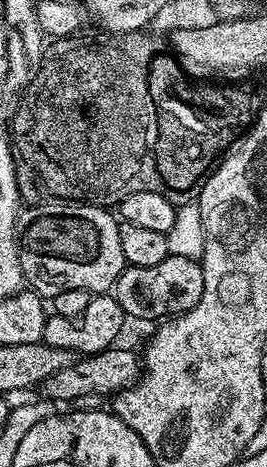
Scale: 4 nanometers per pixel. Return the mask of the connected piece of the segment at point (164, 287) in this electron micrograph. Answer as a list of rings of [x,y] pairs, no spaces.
[[[168,254],[165,260],[161,260],[161,264],[153,264],[149,268],[124,268],[121,276],[115,281],[113,293],[128,319],[163,320],[168,316],[178,316],[192,310],[201,300],[204,288],[203,268],[196,259]]]

